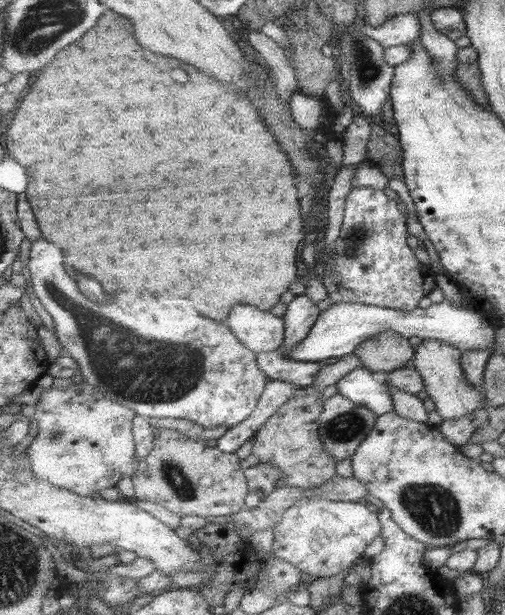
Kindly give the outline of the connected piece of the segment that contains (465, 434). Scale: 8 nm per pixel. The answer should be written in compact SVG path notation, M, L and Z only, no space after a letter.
M484 407L479 412L475 412L473 416L461 416L457 420L443 420L438 427L449 442L460 447L471 443L473 432L485 427L489 417L488 407Z

